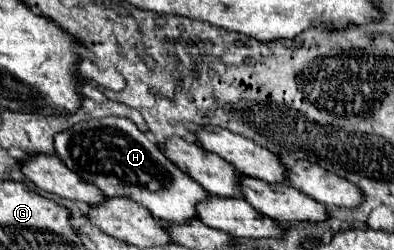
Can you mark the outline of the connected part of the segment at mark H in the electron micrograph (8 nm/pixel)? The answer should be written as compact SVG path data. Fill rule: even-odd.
M101 118L101 120L89 120L89 122L79 122L67 132L59 132L55 136L55 152L67 164L71 170L79 170L79 174L87 180L93 182L97 188L101 188L109 198L113 196L125 196L135 200L137 204L145 206L155 218L169 222L169 224L185 224L197 218L195 206L203 200L209 198L209 194L199 186L191 176L185 172L179 172L167 156L163 156L163 150L151 142L129 118Z

